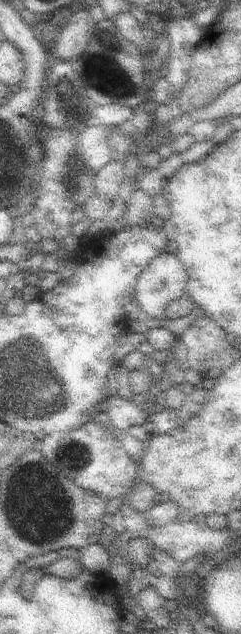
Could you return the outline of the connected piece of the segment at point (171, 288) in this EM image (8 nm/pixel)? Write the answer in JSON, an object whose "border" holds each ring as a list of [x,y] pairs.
{"border":[[[164,251],[138,277],[136,297],[142,315],[150,319],[164,319],[166,305],[186,293],[188,275],[176,253]]]}

